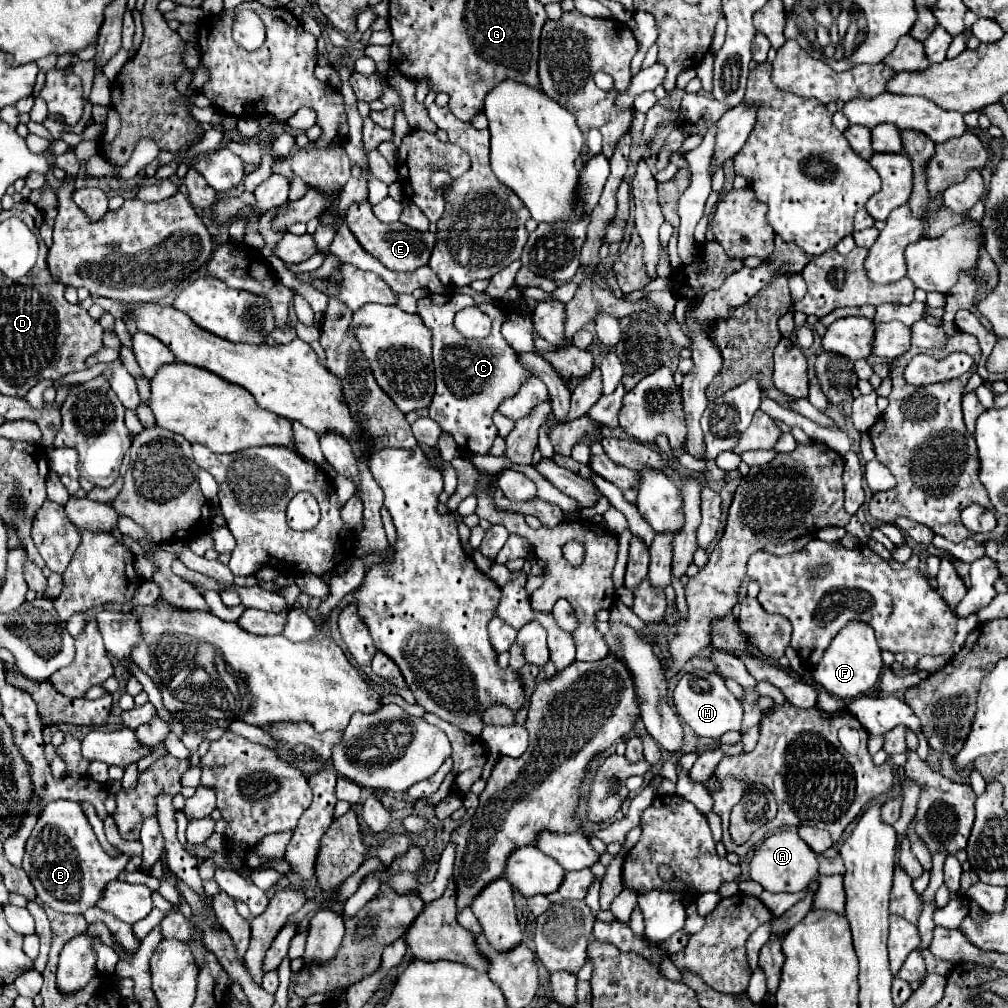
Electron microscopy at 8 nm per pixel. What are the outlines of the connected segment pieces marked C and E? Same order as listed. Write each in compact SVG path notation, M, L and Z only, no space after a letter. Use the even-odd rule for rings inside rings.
M429 294L429 296L417 300L417 314L425 322L425 326L433 332L431 336L433 336L433 362L435 362L435 394L433 394L433 400L429 406L429 416L433 420L437 420L445 432L453 434L453 438L461 450L487 454L493 446L493 440L497 438L497 428L491 422L493 412L497 410L499 402L505 396L513 396L519 390L521 382L531 374L521 366L521 362L517 360L517 352L501 336L501 324L507 318L507 308L503 304L485 302L479 306L481 312L485 312L493 320L493 330L487 338L467 340L455 330L455 326L453 326L455 314L459 310L463 310L465 306L473 306L473 304L475 304L475 300L471 296L465 296L465 294Z
M363 202L363 204L351 204L347 214L345 214L345 222L349 226L349 230L355 234L355 238L359 240L359 244L369 252L373 254L383 266L387 266L389 270L395 270L395 272L411 272L415 268L421 268L427 264L429 256L431 256L431 250L435 246L435 234L423 234L423 232L417 232L417 230L411 230L407 228L405 224L401 222L395 222L395 224L385 224L385 222L379 222L373 214L373 208L369 202Z

